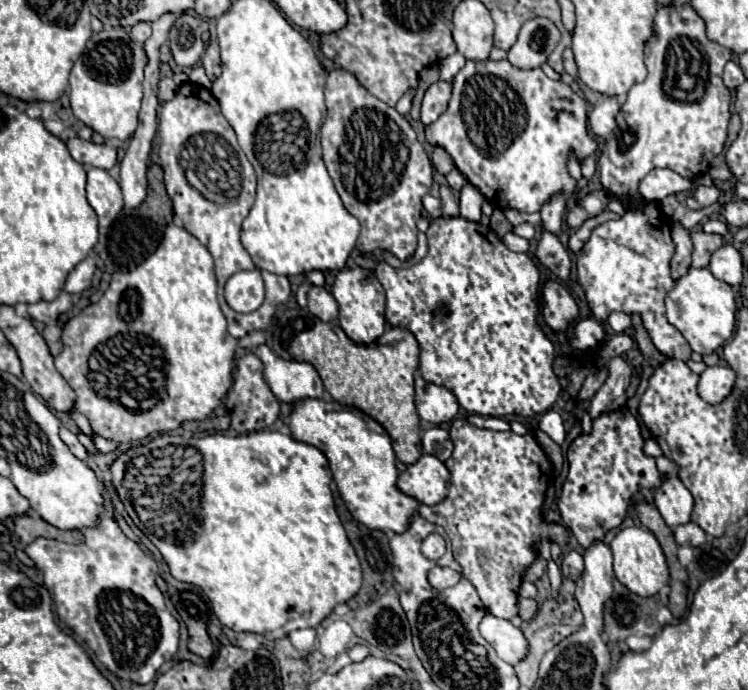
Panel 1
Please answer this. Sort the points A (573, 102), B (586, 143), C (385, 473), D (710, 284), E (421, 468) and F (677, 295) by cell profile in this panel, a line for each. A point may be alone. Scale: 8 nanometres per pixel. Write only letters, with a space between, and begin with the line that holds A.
A B
C
D F
E

